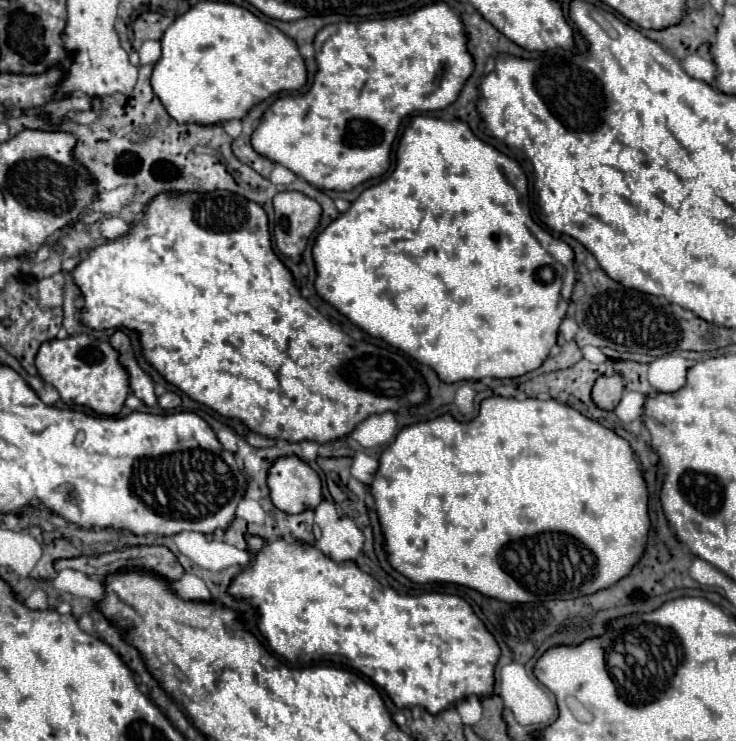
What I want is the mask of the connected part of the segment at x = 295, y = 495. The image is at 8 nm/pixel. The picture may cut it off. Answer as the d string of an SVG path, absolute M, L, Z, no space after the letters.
M282 456L272 462L268 488L274 506L286 514L314 510L322 500L320 476L298 456Z

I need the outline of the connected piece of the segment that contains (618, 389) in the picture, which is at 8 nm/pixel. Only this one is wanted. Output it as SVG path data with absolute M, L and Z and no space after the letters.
M618 372L612 376L600 376L592 390L592 400L602 410L614 410L624 394L624 380Z

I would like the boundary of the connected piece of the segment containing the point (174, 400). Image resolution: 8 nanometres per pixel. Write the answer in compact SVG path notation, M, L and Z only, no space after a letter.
M166 392L158 398L158 406L164 408L164 410L172 410L172 408L178 408L182 404L180 396L176 392Z

